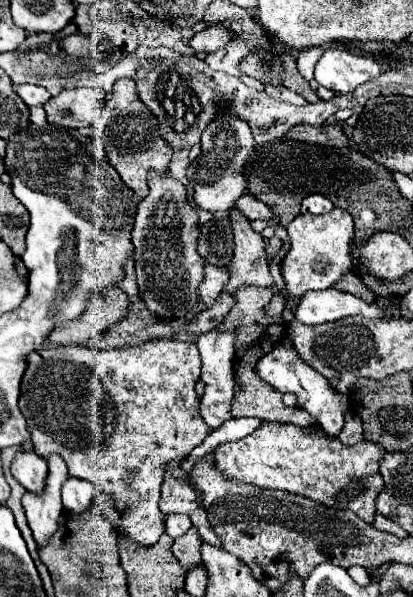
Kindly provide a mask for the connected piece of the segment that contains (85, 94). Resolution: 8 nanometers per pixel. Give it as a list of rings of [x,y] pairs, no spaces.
[[[64,89],[60,95],[52,97],[44,109],[48,113],[48,123],[66,129],[82,129],[96,121],[98,109],[102,109],[104,101],[106,93],[98,89]]]

